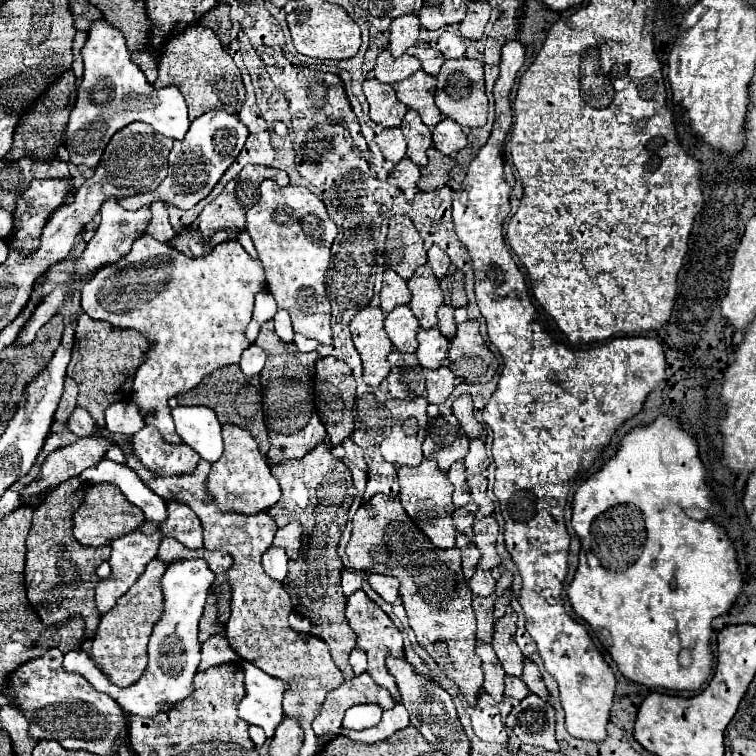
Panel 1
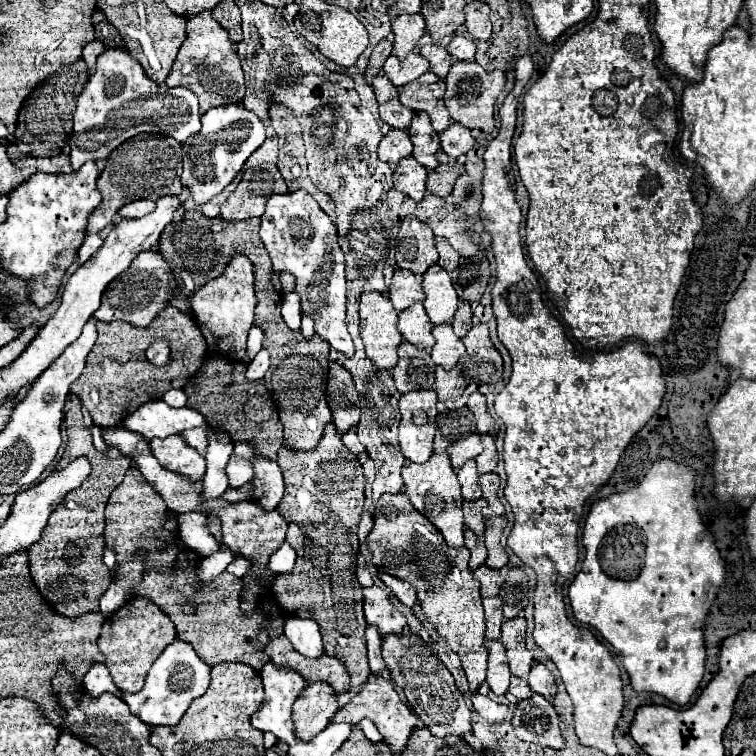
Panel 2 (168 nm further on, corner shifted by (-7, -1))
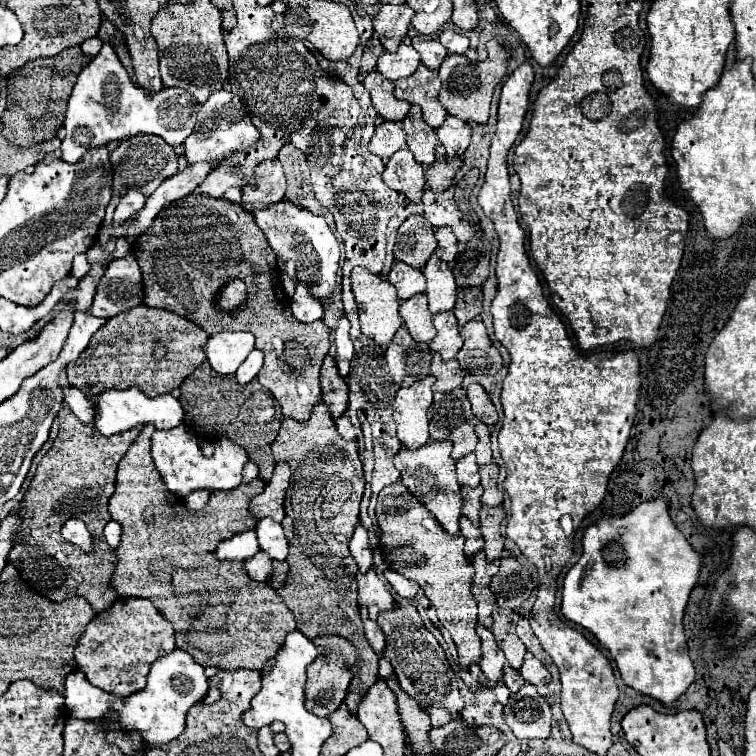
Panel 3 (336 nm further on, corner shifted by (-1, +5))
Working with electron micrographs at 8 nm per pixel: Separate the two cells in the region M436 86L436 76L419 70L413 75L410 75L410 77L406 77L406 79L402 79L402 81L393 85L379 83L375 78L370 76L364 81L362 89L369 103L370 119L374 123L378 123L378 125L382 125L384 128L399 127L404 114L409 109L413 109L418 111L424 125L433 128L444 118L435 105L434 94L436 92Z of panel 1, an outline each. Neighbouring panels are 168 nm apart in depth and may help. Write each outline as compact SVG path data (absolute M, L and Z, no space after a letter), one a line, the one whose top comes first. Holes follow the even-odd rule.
M419 70L410 77L393 84L393 89L401 103L406 105L408 109L418 111L422 123L433 128L444 118L435 105L436 86L436 76Z
M372 76L362 85L369 103L370 119L384 128L399 127L408 107L396 97L393 85L379 83Z

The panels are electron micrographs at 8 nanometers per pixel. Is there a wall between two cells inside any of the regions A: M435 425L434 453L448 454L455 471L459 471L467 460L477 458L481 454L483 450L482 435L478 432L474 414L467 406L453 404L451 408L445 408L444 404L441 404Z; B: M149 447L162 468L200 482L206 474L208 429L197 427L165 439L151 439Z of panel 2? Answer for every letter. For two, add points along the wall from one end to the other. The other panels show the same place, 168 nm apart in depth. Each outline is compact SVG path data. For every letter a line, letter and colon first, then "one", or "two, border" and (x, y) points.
A: one
B: two, border (179, 435), (191, 446), (204, 457)

